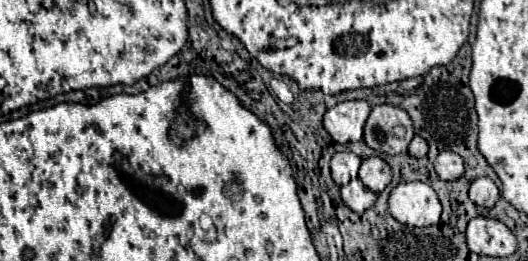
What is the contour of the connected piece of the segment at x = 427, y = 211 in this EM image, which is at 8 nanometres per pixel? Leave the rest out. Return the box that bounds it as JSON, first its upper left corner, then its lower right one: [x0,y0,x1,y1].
[390,182,442,226]

